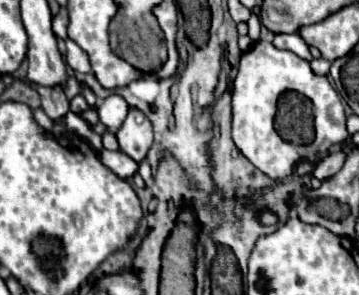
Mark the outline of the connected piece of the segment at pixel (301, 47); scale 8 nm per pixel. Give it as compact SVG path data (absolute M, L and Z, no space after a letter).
M276 33L272 43L274 43L274 47L278 47L278 49L288 49L288 51L296 53L296 55L302 57L302 59L312 61L310 47L308 47L308 43L302 39L300 33Z

